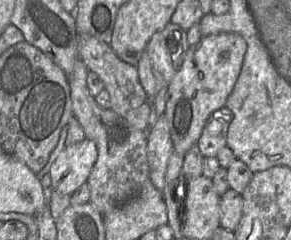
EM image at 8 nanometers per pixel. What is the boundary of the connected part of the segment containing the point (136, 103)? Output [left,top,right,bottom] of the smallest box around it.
[78,34,150,131]

